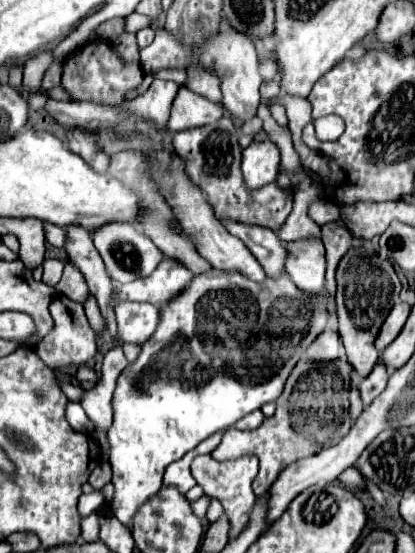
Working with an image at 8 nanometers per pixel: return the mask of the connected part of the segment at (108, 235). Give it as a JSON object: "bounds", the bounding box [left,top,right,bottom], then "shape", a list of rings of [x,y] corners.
{"bounds":[94,223,164,283],"shape":[[[110,223],[94,233],[94,245],[104,259],[104,265],[108,269],[108,275],[114,283],[130,283],[136,279],[148,277],[164,259],[164,253],[152,243],[150,237],[146,237],[142,231],[132,227],[130,223]]]}

